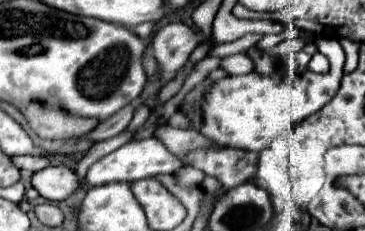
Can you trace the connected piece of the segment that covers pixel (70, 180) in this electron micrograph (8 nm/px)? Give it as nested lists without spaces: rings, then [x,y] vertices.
[[[48,166],[32,174],[32,186],[46,200],[66,200],[78,190],[80,178],[68,166]]]

